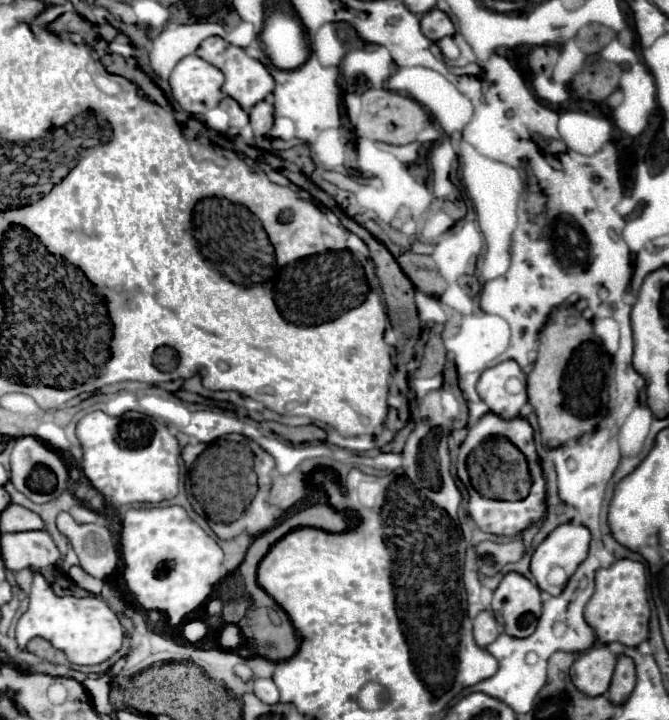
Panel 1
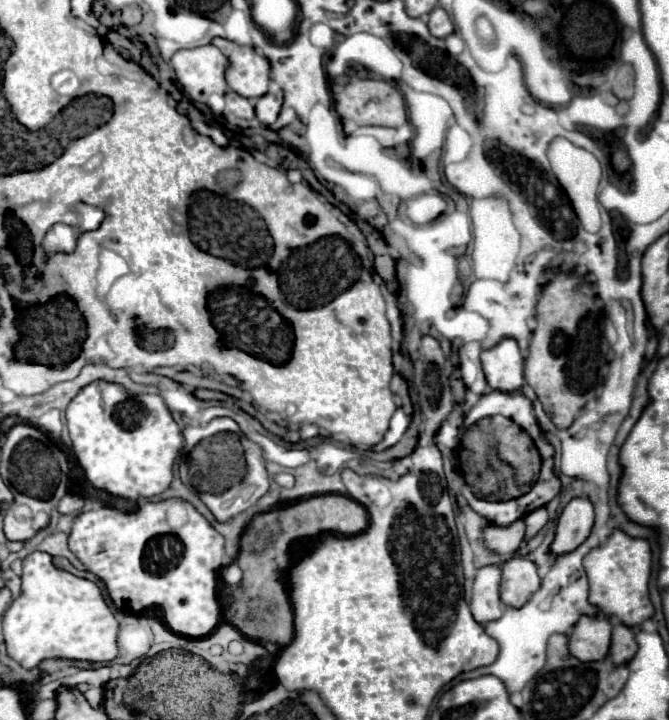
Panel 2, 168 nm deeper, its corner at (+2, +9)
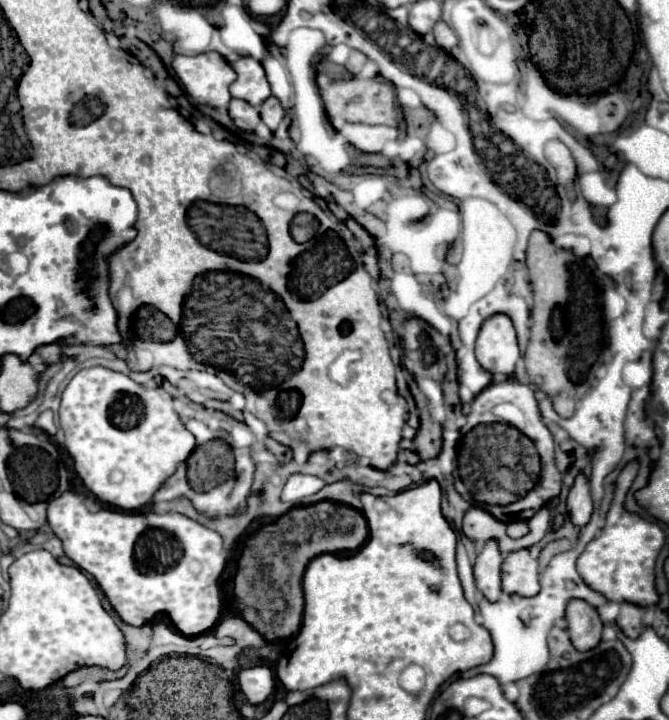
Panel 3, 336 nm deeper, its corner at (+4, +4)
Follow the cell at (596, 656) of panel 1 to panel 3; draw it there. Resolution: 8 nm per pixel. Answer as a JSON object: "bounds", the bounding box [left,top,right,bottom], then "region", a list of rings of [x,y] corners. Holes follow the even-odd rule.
{"bounds":[565,599,603,651],"region":[[[571,599],[565,609],[567,631],[571,643],[577,651],[589,651],[601,641],[603,621],[597,615],[597,609],[581,599]]]}

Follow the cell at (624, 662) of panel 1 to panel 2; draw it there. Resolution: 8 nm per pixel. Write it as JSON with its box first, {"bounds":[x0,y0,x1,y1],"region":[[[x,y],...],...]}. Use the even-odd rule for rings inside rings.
{"bounds":[611,624,637,666],"region":[[[615,624],[613,626],[613,636],[611,636],[611,660],[615,662],[615,666],[623,666],[623,662],[631,662],[631,658],[635,656],[637,644],[633,638],[633,630],[623,626],[623,624]]]}

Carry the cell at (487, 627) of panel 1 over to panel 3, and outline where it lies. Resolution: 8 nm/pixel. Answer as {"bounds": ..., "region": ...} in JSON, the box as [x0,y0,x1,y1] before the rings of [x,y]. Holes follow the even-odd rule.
{"bounds":[475,539,501,601],"region":[[[495,539],[487,541],[475,561],[475,581],[477,589],[489,599],[497,601],[501,597],[501,551]]]}

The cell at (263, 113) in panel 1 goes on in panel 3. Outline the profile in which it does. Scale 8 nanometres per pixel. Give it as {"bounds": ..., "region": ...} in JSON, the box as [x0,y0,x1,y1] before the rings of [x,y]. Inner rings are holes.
{"bounds":[259,97,285,131],"region":[[[275,97],[265,99],[265,103],[259,107],[259,113],[261,113],[261,119],[265,121],[265,125],[267,125],[269,129],[273,129],[273,131],[277,129],[277,125],[281,123],[281,119],[283,119],[283,115],[285,115],[281,103],[279,103]]]}

